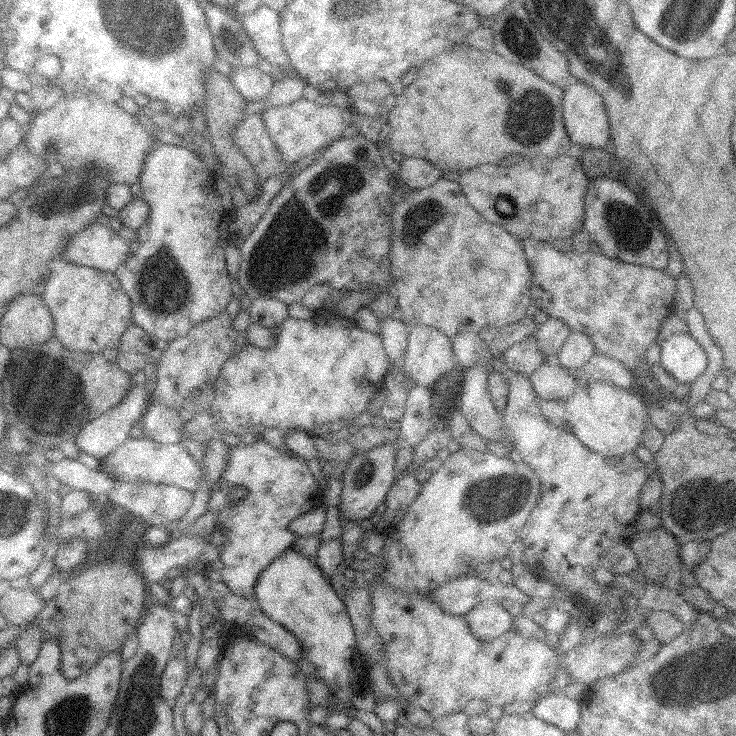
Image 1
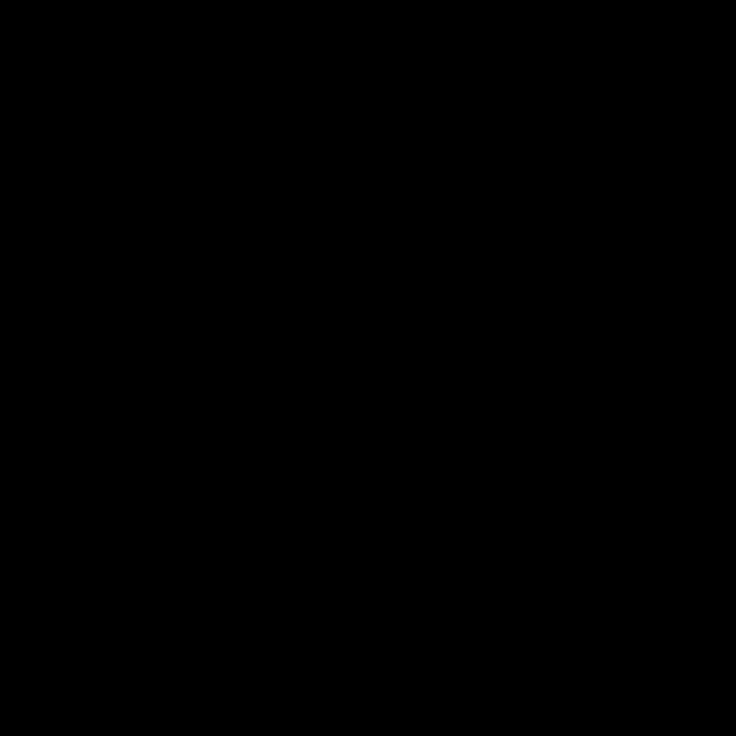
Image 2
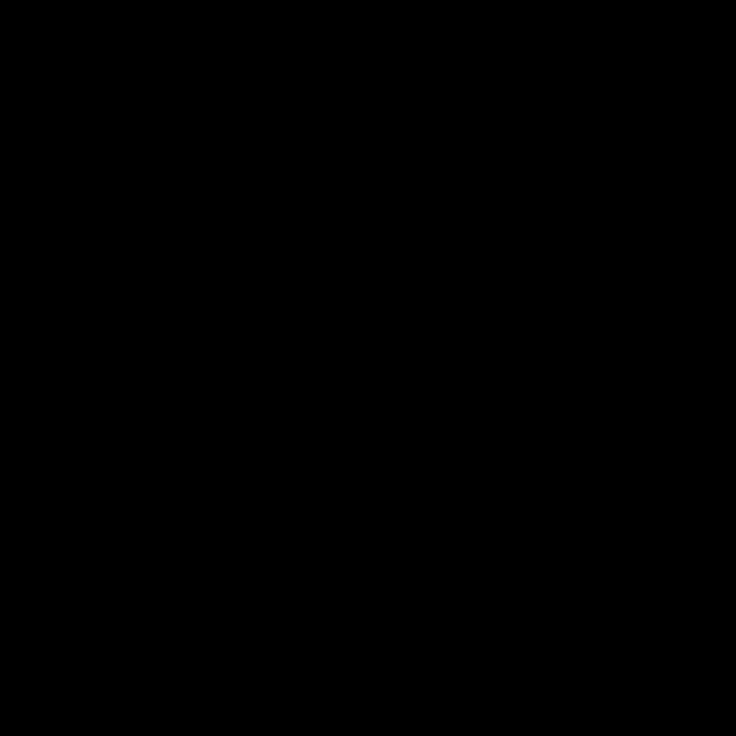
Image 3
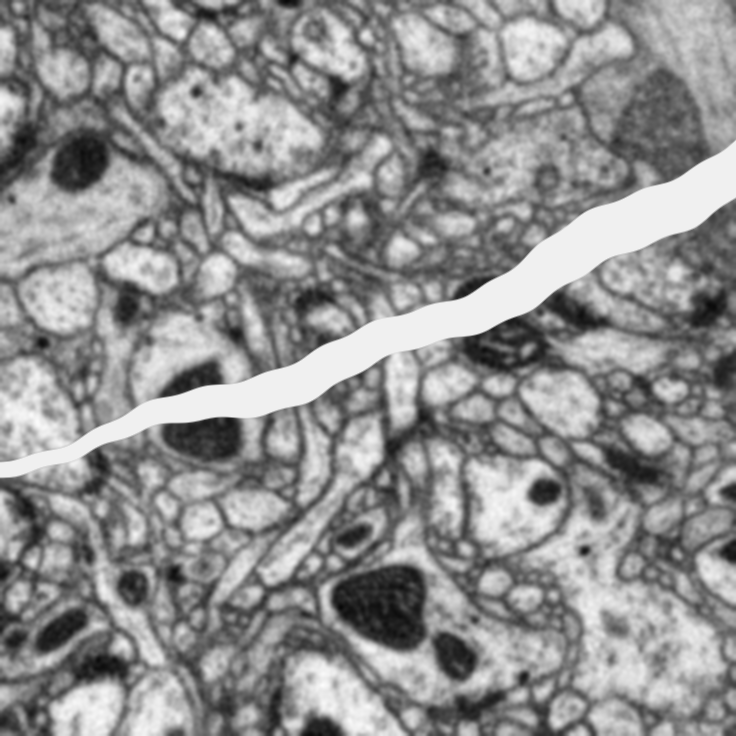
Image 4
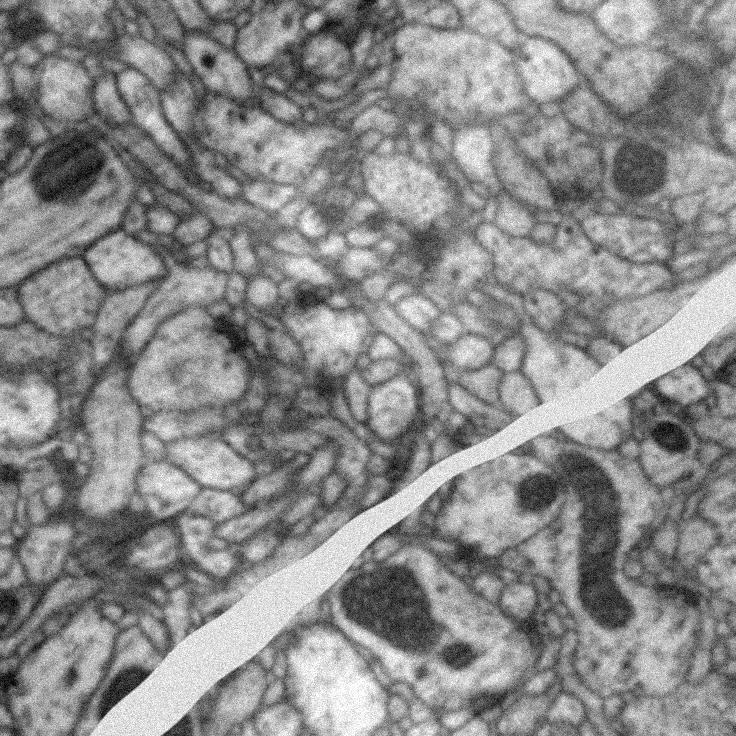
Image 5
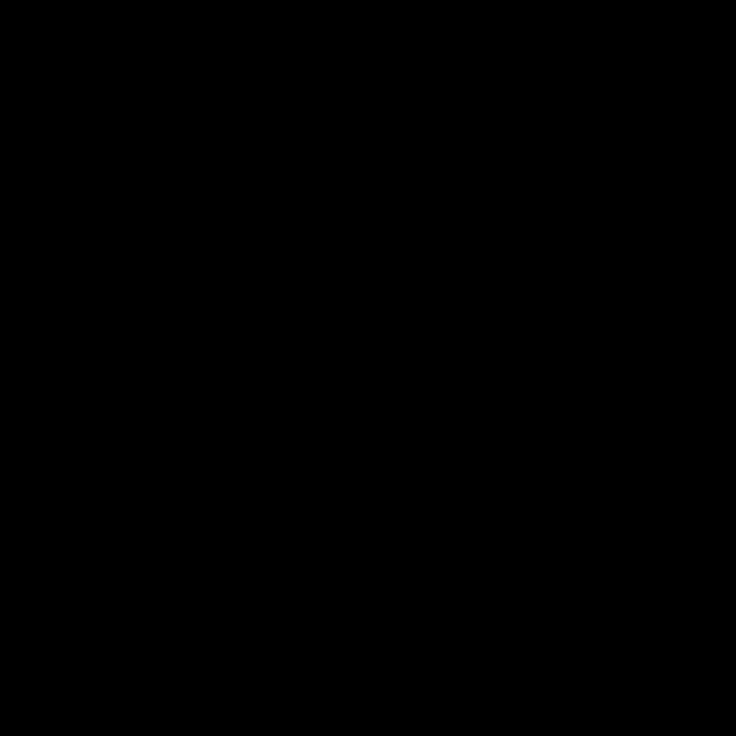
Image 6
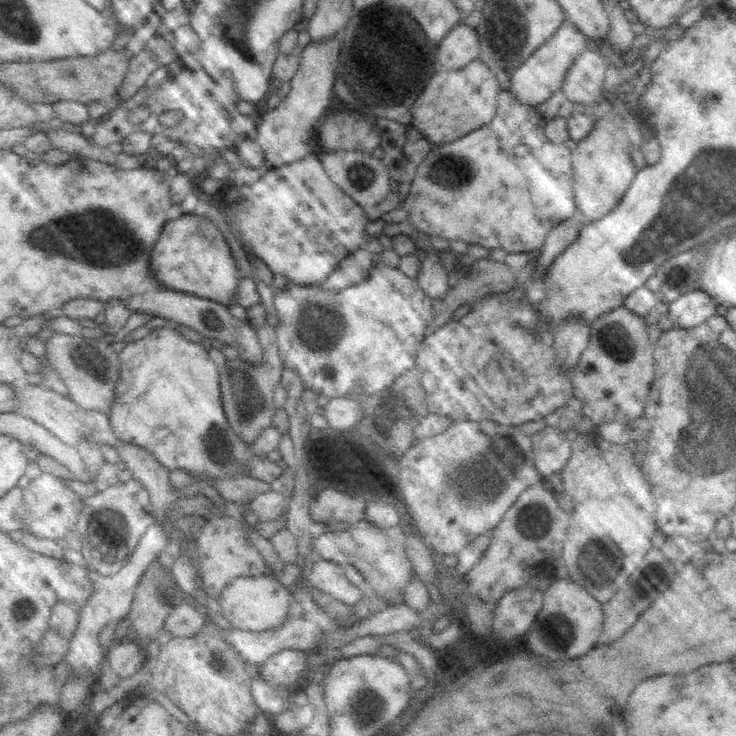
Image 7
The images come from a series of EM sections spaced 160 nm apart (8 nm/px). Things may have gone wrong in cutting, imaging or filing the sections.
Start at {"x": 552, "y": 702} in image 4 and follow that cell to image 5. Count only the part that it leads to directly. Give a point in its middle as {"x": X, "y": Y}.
{"x": 566, "y": 709}

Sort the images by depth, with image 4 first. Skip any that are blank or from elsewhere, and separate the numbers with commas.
4, 5, 1, 7

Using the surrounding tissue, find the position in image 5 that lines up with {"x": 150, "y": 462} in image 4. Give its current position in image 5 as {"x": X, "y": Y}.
{"x": 128, "y": 430}

